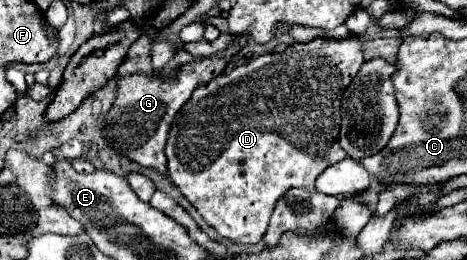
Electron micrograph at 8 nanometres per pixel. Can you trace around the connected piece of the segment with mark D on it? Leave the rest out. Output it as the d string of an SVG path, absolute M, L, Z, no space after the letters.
M319 37L307 43L293 43L283 53L255 57L247 65L235 67L231 73L219 75L211 83L195 89L185 107L175 115L165 147L169 177L221 237L259 243L283 191L291 187L313 191L317 175L347 157L339 145L339 99L365 63L365 43L363 37Z

